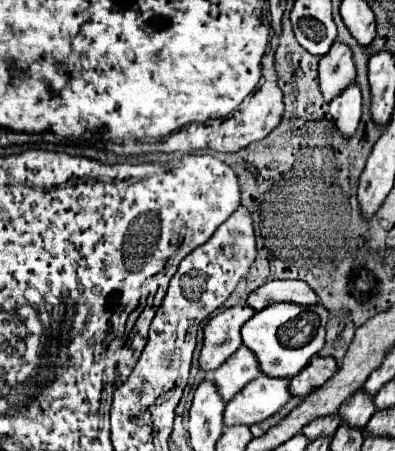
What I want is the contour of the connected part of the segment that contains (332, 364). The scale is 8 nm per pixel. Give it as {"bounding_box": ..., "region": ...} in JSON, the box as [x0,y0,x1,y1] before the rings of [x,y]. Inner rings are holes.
{"bounding_box":[289,357,337,397],"region":[[[313,357],[307,363],[307,367],[289,381],[289,391],[291,391],[291,395],[305,397],[307,393],[321,387],[335,371],[337,371],[337,361],[335,359]]]}

